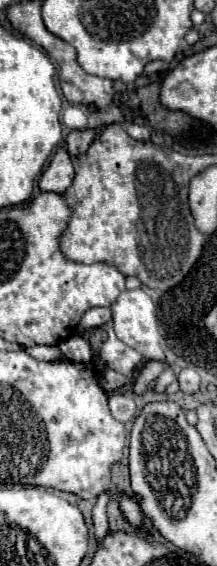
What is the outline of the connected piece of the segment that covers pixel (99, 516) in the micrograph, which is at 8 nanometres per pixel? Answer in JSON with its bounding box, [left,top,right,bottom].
[92,493,108,545]

